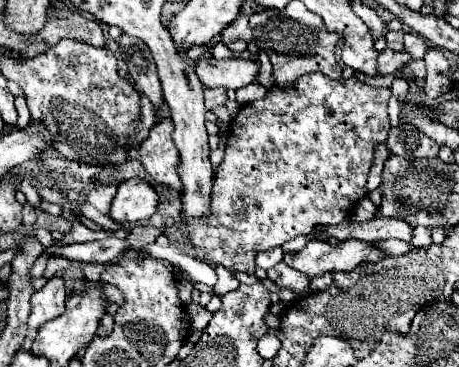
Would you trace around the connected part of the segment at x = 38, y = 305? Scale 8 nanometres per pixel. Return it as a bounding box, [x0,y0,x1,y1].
[23,277,65,351]

